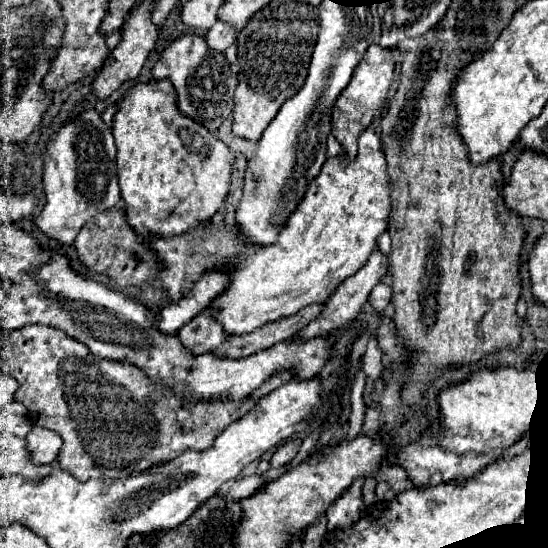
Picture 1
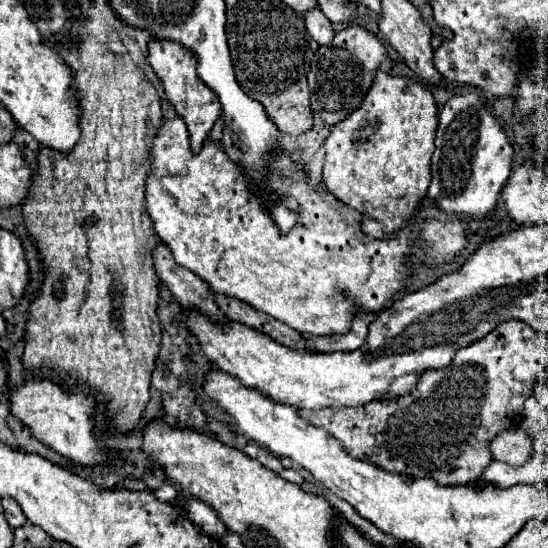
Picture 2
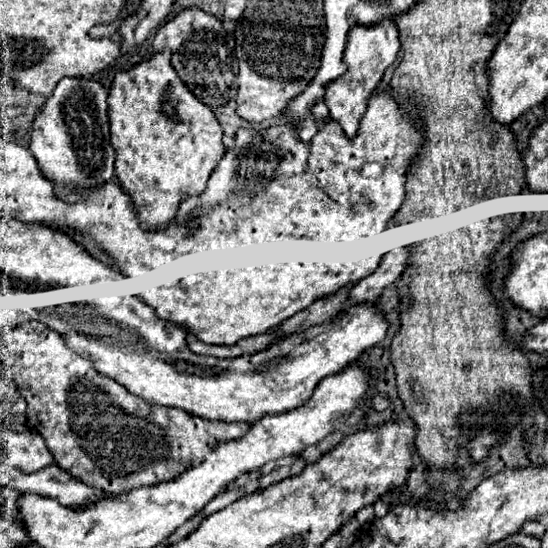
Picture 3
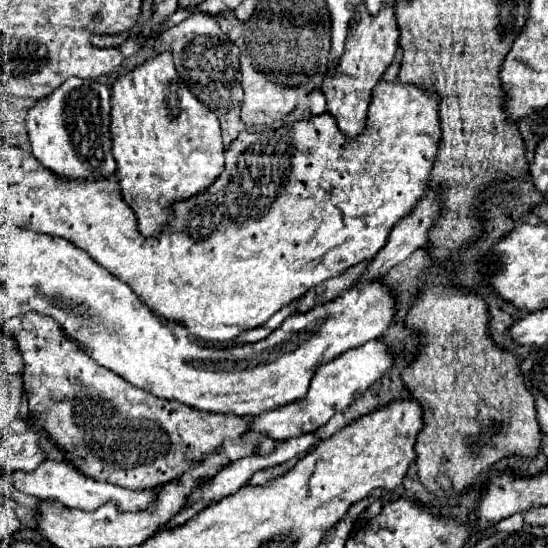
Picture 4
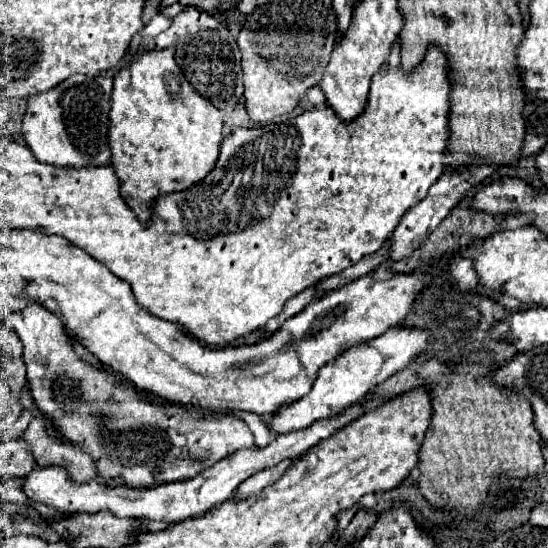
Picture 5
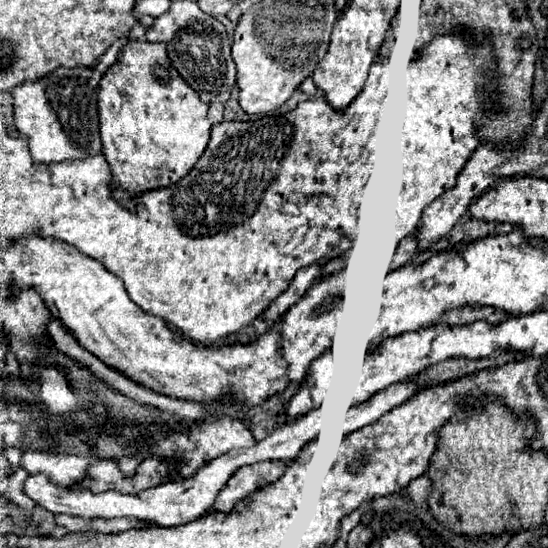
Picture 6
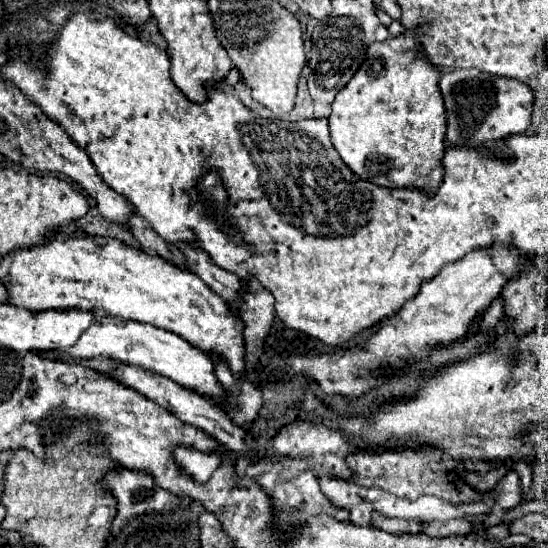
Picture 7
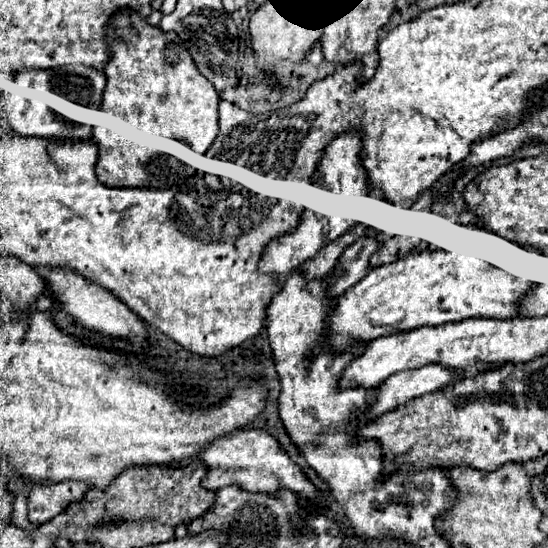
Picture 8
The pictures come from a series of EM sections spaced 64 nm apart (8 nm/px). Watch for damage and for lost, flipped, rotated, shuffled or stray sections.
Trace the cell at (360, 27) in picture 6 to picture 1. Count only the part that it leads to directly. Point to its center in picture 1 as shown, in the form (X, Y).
(362, 102)

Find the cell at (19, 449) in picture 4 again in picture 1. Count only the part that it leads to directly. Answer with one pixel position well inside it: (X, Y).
(45, 445)

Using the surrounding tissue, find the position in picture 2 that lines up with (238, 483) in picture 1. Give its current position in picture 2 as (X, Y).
(309, 483)

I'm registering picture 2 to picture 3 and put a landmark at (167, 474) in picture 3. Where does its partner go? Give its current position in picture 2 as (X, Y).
(381, 468)

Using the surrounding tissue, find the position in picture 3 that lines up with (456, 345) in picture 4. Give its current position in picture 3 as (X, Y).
(458, 354)

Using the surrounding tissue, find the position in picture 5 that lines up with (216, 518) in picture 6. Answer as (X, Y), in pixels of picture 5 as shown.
(223, 520)

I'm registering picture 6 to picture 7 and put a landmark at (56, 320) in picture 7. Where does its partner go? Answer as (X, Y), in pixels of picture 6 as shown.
(504, 324)

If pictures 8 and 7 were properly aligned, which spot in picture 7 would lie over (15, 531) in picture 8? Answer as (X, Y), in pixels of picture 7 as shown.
(526, 515)

